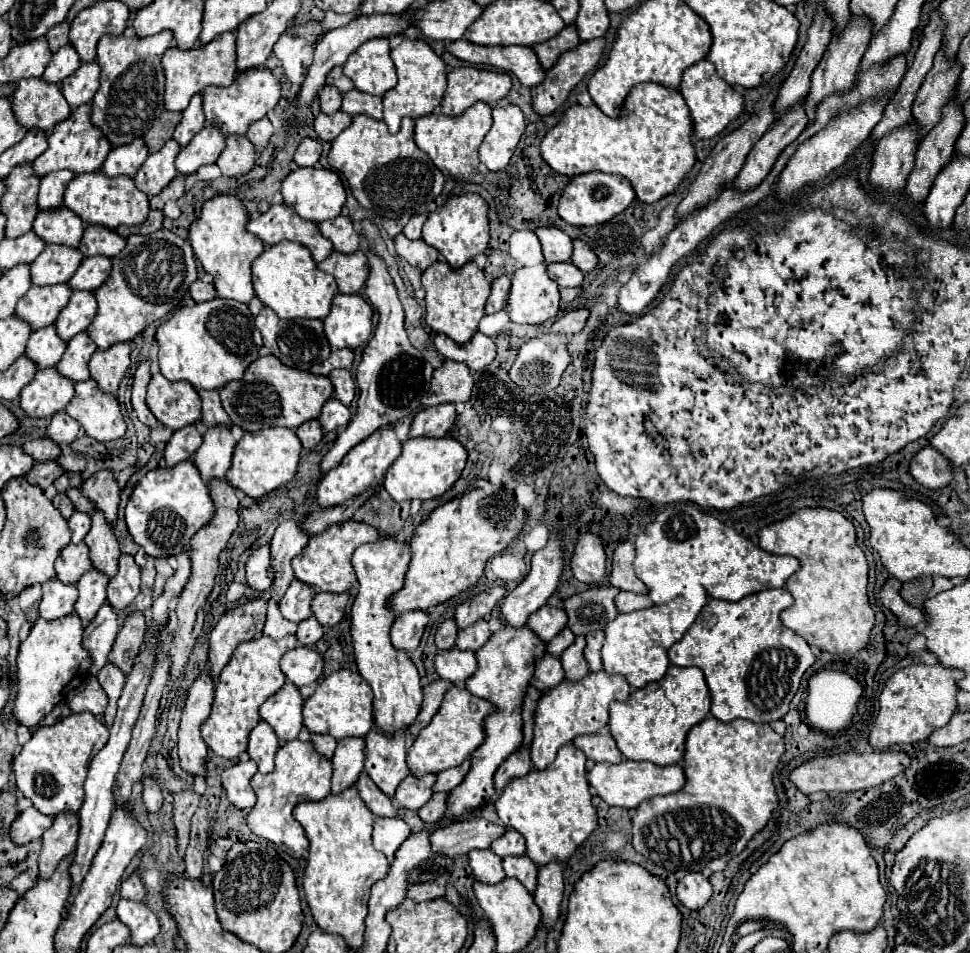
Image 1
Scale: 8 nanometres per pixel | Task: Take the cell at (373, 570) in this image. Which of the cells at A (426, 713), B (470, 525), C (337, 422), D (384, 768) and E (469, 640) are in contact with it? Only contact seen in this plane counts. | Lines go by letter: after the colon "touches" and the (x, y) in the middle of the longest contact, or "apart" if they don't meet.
A: touches (419, 709)
B: touches (393, 610)
C: apart
D: touches (388, 734)
E: apart

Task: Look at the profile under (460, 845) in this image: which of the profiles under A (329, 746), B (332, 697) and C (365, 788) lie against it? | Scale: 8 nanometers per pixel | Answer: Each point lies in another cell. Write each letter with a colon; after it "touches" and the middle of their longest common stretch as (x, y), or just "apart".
A: apart
B: apart
C: apart

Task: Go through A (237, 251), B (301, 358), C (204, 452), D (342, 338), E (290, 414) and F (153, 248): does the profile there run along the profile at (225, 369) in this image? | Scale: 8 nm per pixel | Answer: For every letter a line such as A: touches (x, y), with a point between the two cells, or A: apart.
A: touches (232, 299)
B: touches (258, 330)
C: apart
D: apart
E: touches (243, 374)
F: touches (172, 311)

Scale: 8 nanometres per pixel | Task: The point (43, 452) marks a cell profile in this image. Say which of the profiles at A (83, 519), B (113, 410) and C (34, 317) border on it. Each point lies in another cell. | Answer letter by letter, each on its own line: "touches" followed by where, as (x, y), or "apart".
A: apart
B: apart
C: apart

